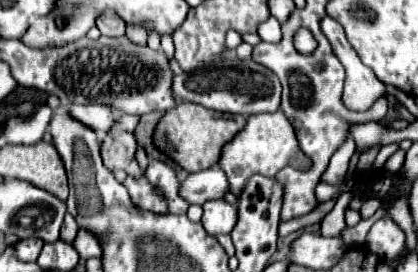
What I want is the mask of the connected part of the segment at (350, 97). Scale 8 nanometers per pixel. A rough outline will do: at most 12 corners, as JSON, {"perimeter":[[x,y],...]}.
{"perimeter":[[325,17],[321,29],[347,73],[343,105],[367,111],[387,95],[361,63],[343,27]]}

